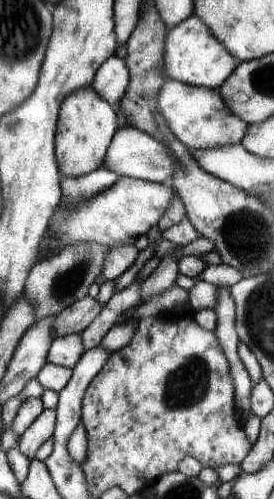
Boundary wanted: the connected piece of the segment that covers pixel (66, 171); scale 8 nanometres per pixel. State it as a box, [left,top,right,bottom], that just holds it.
[55,86,119,178]

